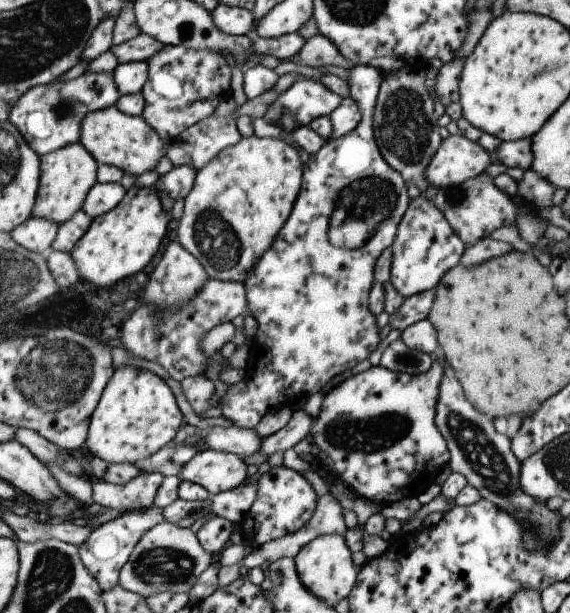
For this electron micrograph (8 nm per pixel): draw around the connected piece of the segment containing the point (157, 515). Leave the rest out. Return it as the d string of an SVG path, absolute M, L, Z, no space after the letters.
M155 504L142 511L126 511L119 517L100 525L88 536L88 540L80 546L79 553L88 567L88 570L96 576L103 590L112 590L114 586L121 584L121 572L133 555L142 536L154 528L157 524L166 521L164 509Z

